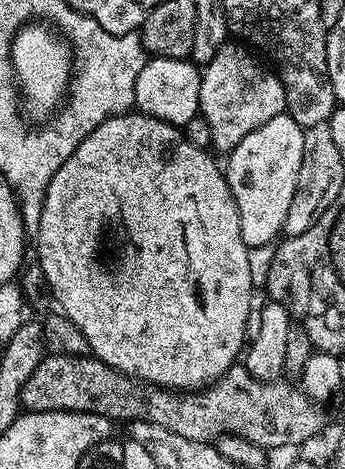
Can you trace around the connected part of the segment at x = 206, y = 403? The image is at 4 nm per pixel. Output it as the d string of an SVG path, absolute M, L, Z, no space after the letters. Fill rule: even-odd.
M50 353L44 354L29 381L25 381L19 402L24 412L84 411L112 421L161 425L177 437L198 443L214 444L223 435L236 435L264 449L299 447L309 442L323 427L324 410L298 386L287 381L266 383L250 375L243 365L231 367L209 387L173 391L122 375L91 355Z

